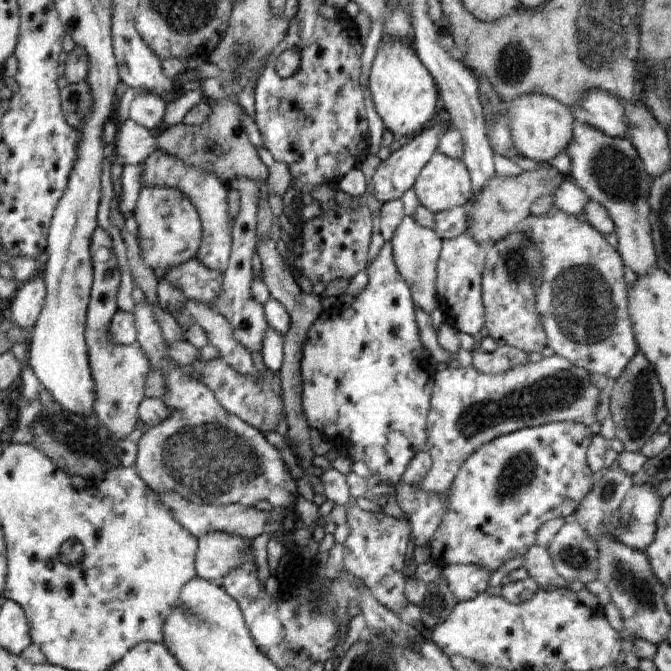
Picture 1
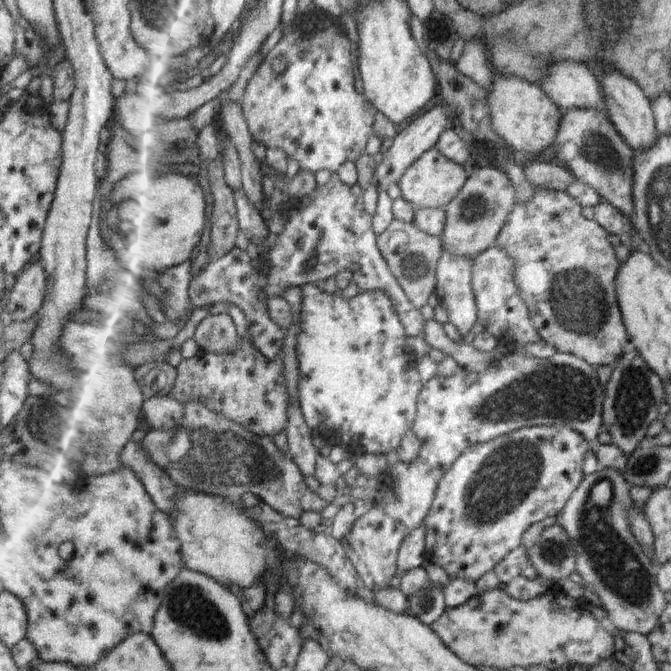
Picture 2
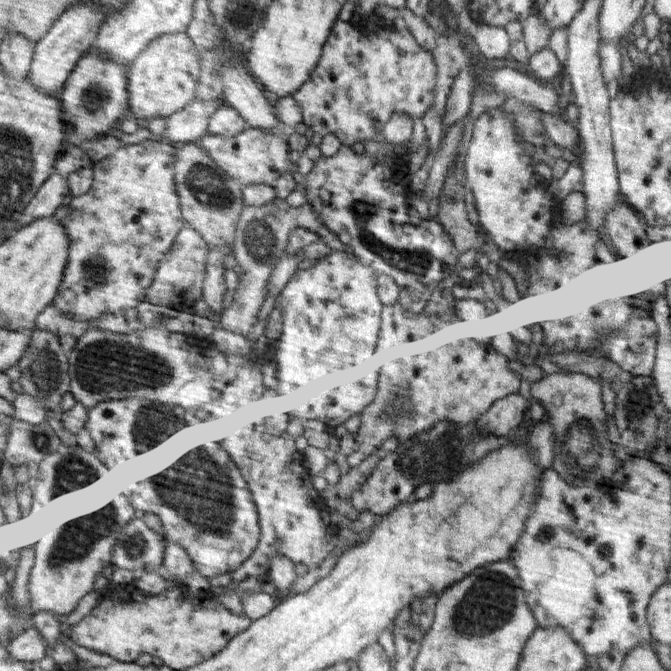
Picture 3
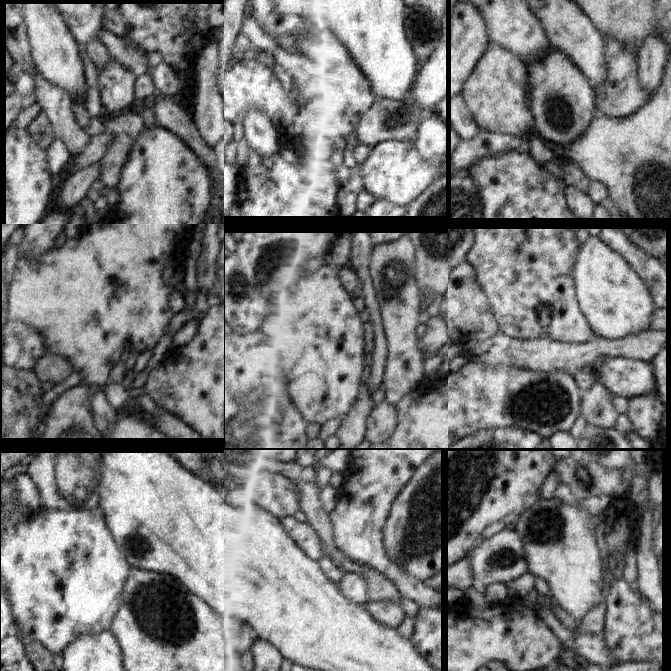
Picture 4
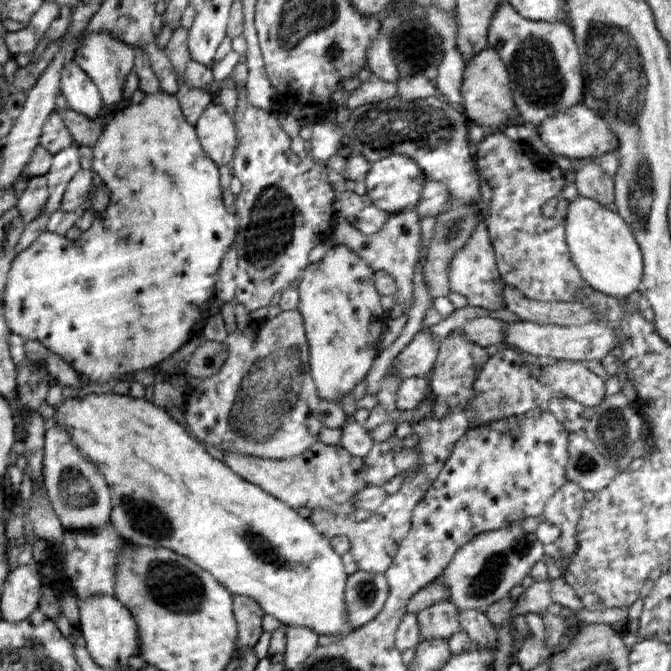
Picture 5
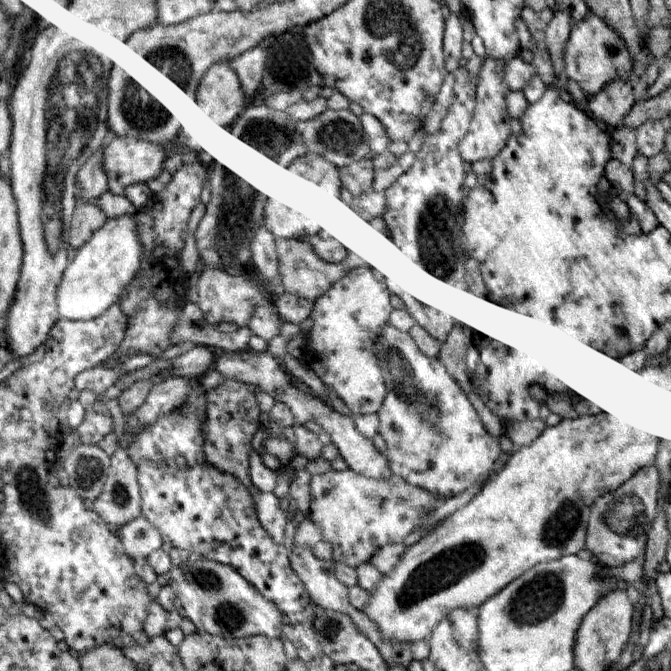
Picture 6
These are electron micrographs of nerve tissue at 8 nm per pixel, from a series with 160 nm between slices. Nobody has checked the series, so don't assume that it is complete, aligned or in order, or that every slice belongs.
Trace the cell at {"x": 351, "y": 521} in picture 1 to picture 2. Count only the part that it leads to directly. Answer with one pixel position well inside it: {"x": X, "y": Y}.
{"x": 454, "y": 413}

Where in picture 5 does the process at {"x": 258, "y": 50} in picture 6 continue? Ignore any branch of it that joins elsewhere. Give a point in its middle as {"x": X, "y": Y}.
{"x": 451, "y": 70}

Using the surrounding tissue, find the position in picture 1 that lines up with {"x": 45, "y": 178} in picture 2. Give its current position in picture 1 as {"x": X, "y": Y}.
{"x": 47, "y": 173}

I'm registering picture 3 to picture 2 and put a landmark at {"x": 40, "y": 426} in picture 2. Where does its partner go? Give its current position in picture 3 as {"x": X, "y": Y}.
{"x": 631, "y": 412}

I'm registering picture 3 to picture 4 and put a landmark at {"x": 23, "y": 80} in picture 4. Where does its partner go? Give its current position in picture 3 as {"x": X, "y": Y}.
{"x": 650, "y": 49}

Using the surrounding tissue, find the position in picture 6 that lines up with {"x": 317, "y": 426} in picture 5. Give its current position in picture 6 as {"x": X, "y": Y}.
{"x": 373, "y": 450}

